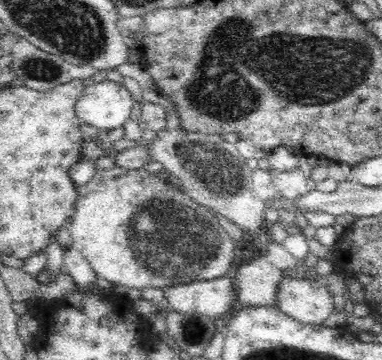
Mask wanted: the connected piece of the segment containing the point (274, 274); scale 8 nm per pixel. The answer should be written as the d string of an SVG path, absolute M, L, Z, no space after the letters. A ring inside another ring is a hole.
M265 256L238 261L231 274L239 304L244 306L276 306L276 292L283 279L282 271Z

